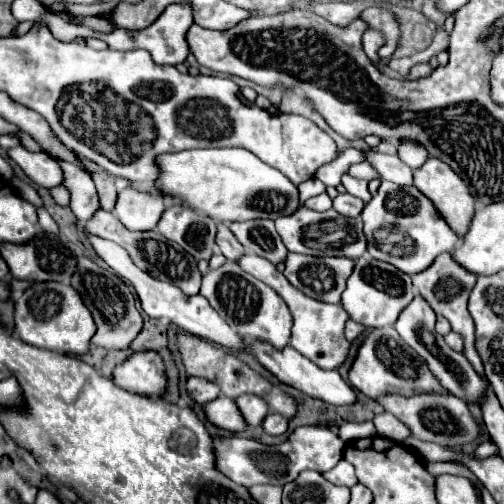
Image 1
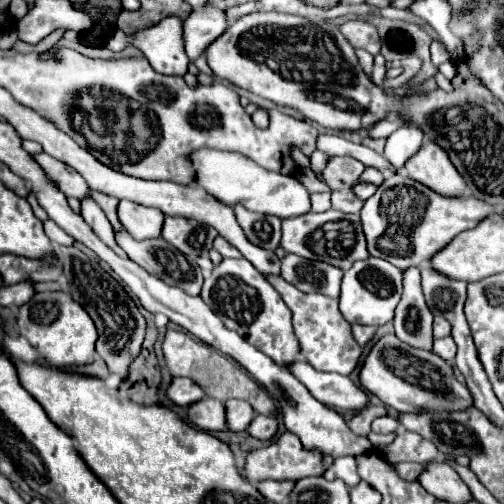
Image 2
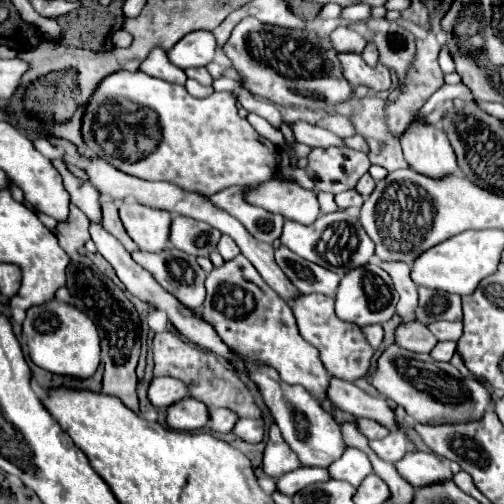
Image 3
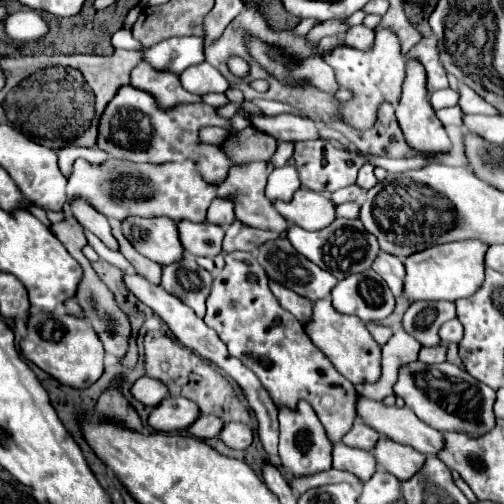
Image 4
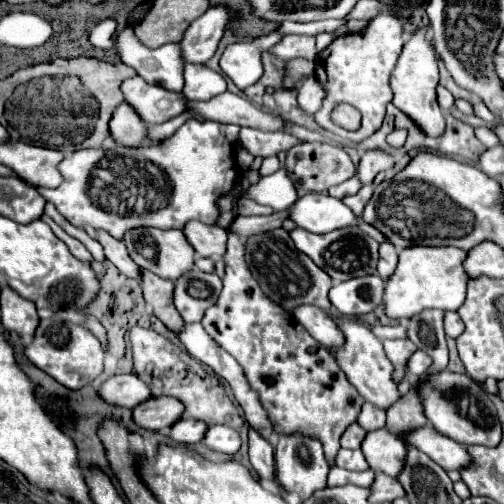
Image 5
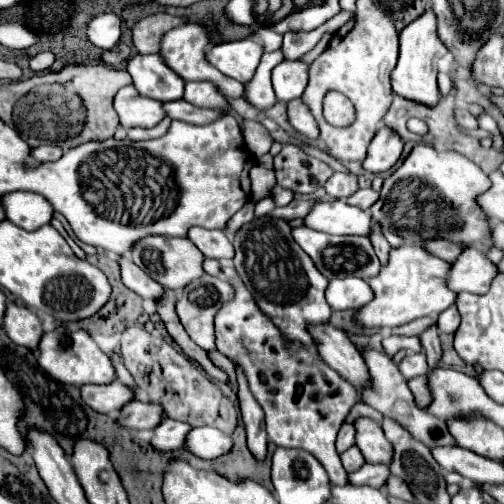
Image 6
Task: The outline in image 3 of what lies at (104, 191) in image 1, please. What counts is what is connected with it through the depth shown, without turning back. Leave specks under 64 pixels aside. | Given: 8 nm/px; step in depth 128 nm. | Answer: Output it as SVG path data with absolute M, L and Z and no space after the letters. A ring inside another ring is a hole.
M102 200L102 202L100 202L100 208L102 208L102 224L104 224L104 228L106 228L110 234L114 234L114 236L124 244L124 248L126 248L128 252L138 250L136 244L132 242L132 238L124 232L124 226L120 224L120 218L118 218L118 206L116 206L114 202Z

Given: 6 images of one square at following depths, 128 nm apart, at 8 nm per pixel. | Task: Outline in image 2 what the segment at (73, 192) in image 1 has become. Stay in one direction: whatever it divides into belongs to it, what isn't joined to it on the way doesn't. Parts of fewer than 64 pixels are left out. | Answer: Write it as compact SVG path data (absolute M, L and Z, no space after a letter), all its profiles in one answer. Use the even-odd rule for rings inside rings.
M88 196L88 200L82 200L82 202L80 202L80 216L84 218L86 224L90 224L90 228L92 228L114 252L118 252L120 256L126 256L126 254L120 250L120 246L114 242L114 228L112 228L112 224L108 222L108 218L106 218L104 212L100 210L100 206L92 200L92 196Z

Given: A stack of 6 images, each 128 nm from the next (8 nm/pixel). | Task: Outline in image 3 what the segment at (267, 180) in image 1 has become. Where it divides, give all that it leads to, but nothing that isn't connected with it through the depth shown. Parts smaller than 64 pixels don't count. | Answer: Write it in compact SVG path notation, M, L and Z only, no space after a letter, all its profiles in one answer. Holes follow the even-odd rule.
M268 180L264 184L244 190L244 198L252 206L260 206L268 212L282 214L288 220L300 224L312 224L320 216L316 192L304 190L288 180Z

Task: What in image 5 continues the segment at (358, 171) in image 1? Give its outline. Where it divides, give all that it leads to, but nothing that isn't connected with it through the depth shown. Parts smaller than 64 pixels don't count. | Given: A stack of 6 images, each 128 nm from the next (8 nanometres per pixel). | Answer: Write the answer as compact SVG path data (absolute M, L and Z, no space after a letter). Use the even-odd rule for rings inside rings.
M302 142L302 144L292 146L286 154L284 166L292 182L296 184L296 188L304 188L306 192L326 192L330 186L342 184L344 180L356 174L356 166L352 164L350 156L342 148L324 144L324 142Z

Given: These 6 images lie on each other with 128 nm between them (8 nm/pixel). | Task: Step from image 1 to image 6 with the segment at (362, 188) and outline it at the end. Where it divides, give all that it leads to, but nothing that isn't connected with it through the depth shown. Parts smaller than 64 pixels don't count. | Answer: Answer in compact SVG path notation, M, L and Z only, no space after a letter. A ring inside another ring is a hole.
M380 128L368 146L368 156L362 162L364 170L370 174L390 170L398 162L402 148L404 148L404 144L396 132L388 130L388 128Z

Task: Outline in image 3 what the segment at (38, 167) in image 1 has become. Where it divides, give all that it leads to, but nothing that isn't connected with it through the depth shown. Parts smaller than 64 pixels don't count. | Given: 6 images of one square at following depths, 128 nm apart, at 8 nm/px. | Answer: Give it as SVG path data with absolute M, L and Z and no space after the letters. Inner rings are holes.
M52 160L52 164L62 174L62 180L64 180L64 186L66 186L66 190L70 194L72 204L76 204L90 218L90 222L100 222L102 220L102 216L100 216L100 202L98 202L100 194L96 192L96 188L92 184L80 180L80 178L76 178L66 168L66 164L62 160Z

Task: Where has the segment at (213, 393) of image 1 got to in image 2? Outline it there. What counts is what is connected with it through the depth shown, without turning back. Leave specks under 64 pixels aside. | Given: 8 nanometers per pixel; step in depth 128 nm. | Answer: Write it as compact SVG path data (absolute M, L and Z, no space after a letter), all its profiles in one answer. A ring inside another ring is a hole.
M174 378L166 396L180 406L192 406L194 402L202 400L206 396L206 392L190 378Z

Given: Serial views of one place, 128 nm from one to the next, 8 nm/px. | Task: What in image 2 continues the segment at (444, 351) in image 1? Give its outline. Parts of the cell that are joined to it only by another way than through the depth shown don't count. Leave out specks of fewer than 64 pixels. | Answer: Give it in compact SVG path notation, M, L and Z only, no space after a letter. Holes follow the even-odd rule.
M408 268L404 272L404 294L394 316L396 336L414 348L432 352L434 344L432 322L434 314L426 306L420 288L420 272L418 268Z

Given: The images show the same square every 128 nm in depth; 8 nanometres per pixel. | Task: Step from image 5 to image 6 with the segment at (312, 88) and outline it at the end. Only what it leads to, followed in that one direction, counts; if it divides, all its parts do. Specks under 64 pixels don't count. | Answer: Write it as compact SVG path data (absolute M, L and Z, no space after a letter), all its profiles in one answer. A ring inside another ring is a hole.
M296 98L296 100L290 100L288 102L288 118L290 118L290 124L306 134L308 138L318 138L318 126L316 126L316 120L310 112L310 108L304 104L302 98Z

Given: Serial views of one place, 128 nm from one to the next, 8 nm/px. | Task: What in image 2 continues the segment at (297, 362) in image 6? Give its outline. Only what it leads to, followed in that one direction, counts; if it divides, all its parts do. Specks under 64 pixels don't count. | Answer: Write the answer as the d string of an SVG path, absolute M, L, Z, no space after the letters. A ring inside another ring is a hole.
M224 258L204 280L200 298L212 308L212 312L220 320L224 320L226 328L244 336L244 340L248 340L260 352L276 360L276 364L282 364L286 368L288 364L292 364L292 360L296 360L296 356L300 356L300 346L292 328L290 308L286 308L280 294L266 282L260 272L256 272L256 268L252 268L246 258Z

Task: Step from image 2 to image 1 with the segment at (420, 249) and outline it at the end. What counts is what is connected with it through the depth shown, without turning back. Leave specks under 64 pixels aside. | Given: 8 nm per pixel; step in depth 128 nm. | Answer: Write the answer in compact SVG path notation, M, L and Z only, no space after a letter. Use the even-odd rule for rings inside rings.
M386 180L380 184L376 196L372 196L372 200L366 204L362 222L370 256L394 264L408 274L422 272L438 254L450 252L458 242L458 236L420 190L416 190L414 186L400 188Z

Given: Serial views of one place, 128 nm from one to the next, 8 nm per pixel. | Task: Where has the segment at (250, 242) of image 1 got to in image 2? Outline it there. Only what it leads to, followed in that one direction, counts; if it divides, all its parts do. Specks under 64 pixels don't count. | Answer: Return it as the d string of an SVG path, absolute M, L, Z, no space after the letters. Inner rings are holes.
M238 208L234 210L236 220L240 224L240 228L244 230L246 238L264 248L264 250L276 250L280 246L280 218L276 216L264 216L264 214L256 214L250 212L246 208Z

